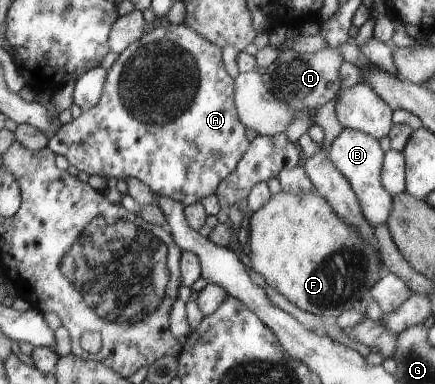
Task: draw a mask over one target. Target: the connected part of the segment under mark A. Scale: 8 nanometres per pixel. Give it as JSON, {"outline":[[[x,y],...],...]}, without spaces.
{"outline":[[[167,24],[144,33],[137,42],[130,44],[117,58],[114,64],[107,70],[107,78],[103,87],[103,96],[97,106],[89,110],[84,110],[78,118],[74,118],[69,124],[59,127],[47,142],[47,148],[53,150],[53,154],[64,156],[71,166],[77,170],[83,170],[87,174],[99,174],[103,178],[137,178],[147,184],[154,194],[165,196],[187,205],[199,202],[210,194],[216,194],[221,182],[225,180],[237,168],[244,154],[248,152],[249,140],[245,136],[247,127],[241,122],[239,111],[235,101],[235,80],[229,76],[223,58],[221,58],[221,47],[215,46],[204,35],[197,34],[196,30],[191,30],[188,26]]]}

